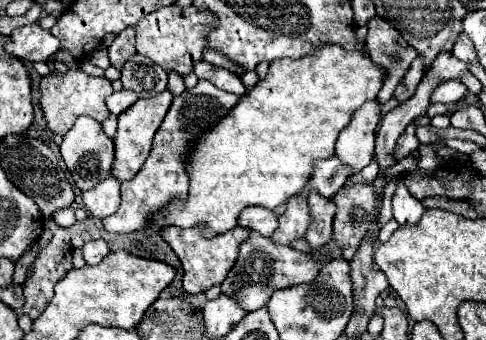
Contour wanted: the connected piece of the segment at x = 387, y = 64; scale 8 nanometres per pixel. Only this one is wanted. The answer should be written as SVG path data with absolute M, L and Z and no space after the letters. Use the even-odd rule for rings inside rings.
M372 17L372 21L368 23L366 53L374 63L388 71L388 75L384 77L384 87L378 93L378 101L386 103L394 95L396 85L406 75L410 63L418 53L382 17Z

